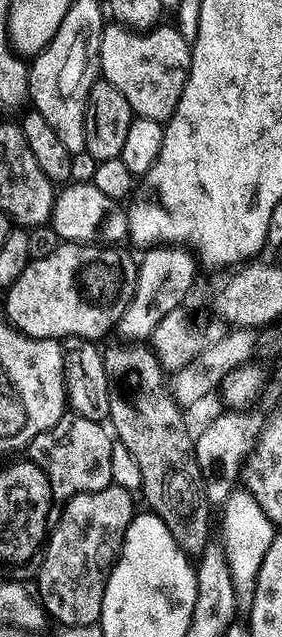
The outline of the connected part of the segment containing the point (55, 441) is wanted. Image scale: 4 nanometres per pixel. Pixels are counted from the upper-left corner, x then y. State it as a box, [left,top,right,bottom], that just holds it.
[28,411,113,503]

